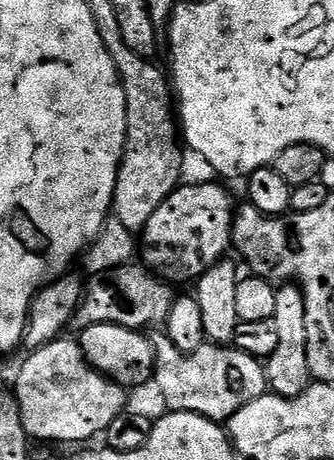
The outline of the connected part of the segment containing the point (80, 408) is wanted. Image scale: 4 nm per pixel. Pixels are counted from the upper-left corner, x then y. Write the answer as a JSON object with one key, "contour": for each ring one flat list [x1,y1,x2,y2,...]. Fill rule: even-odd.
{"contour":[[59,336,47,346,41,346,29,355,30,359,18,370,16,397,22,423,31,439,42,442,86,442,89,438,105,435,107,428,127,409,127,391,101,374,82,351,81,341,74,342,67,336]]}

